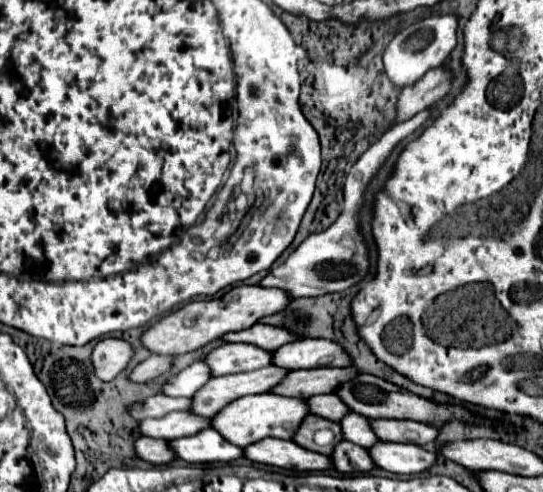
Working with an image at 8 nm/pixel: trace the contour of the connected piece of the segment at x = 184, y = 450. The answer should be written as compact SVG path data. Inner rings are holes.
M206 429L188 437L168 441L174 455L186 463L230 463L242 457L242 449L220 437L218 431Z

